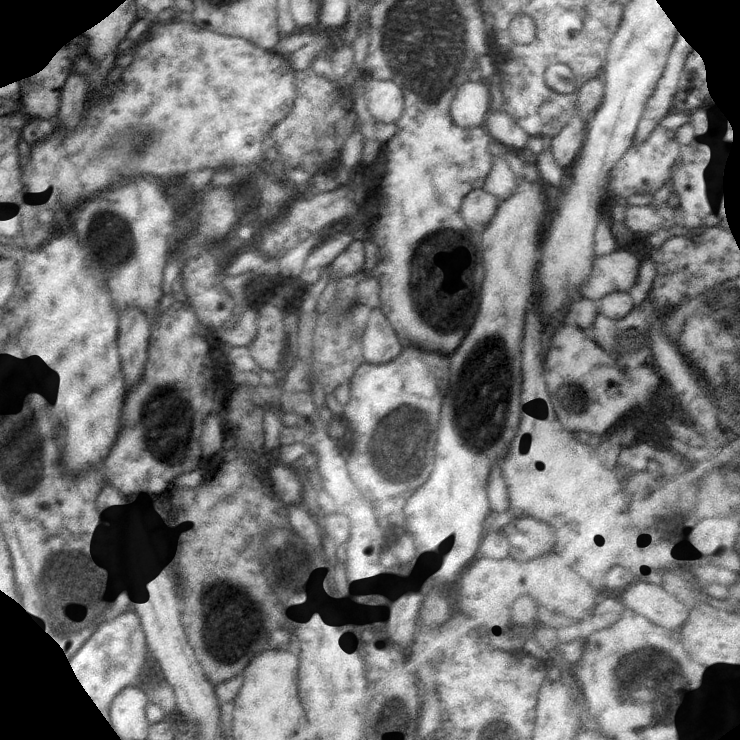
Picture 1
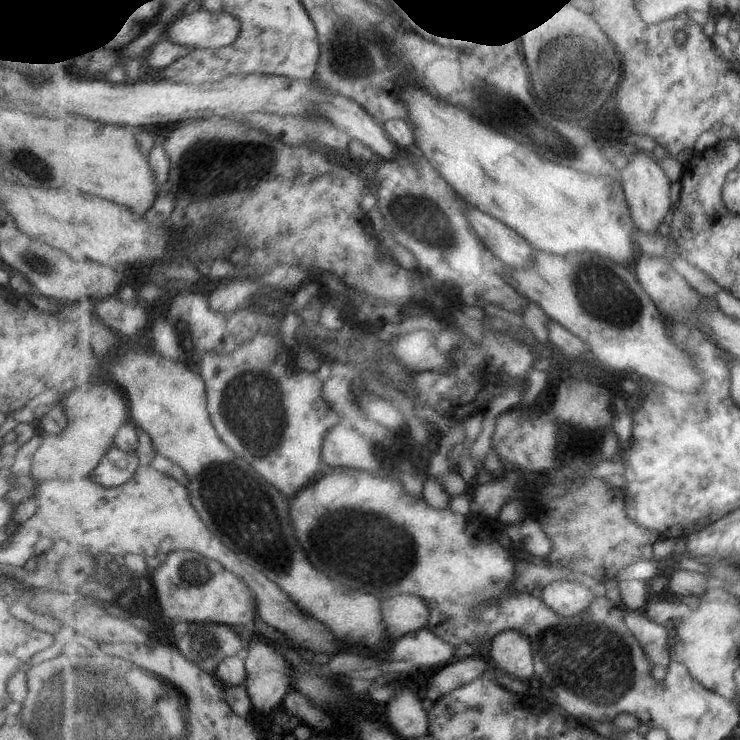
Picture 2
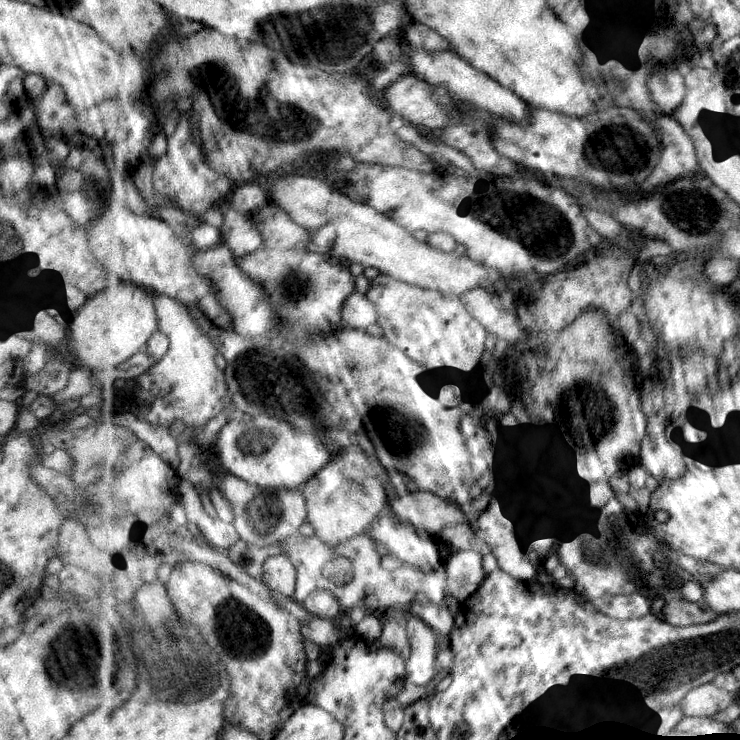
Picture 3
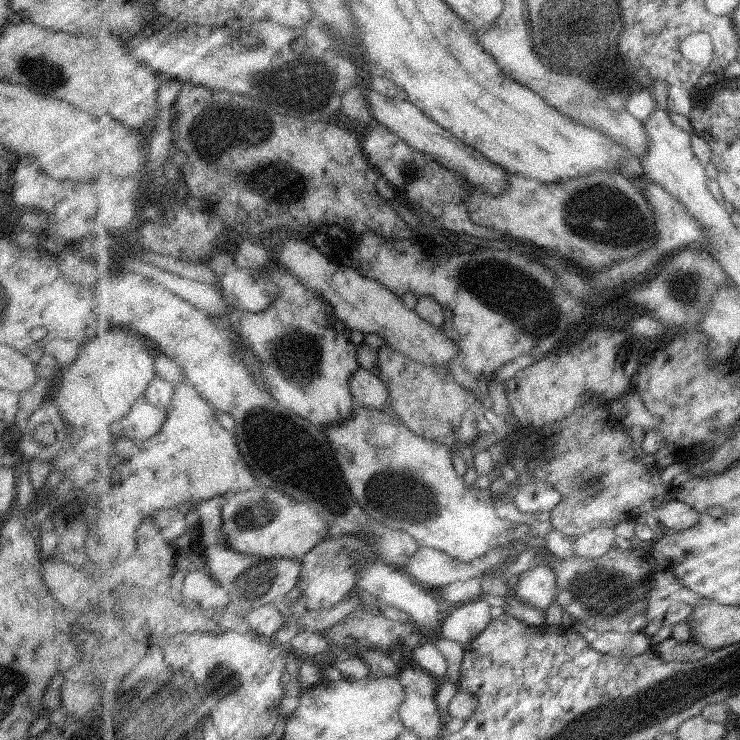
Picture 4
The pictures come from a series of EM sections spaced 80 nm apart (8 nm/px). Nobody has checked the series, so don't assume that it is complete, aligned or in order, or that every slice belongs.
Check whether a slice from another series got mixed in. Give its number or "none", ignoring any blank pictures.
none

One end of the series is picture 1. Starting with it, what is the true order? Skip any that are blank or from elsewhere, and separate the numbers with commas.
1, 2, 4, 3

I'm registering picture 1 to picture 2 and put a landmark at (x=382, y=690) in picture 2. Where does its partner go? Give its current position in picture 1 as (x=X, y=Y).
(x=551, y=184)

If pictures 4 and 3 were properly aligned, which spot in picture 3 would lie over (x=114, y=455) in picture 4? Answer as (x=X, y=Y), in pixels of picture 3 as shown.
(x=118, y=391)

